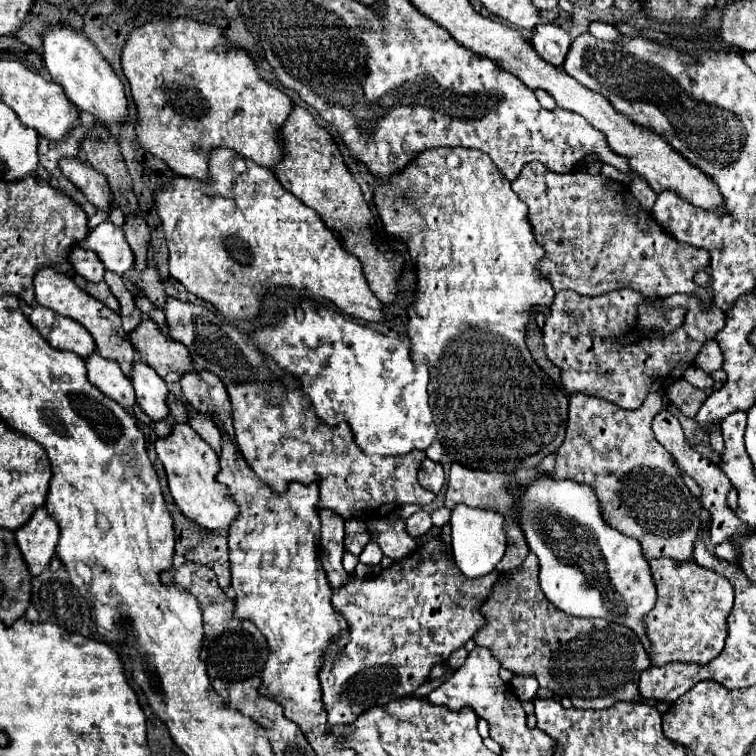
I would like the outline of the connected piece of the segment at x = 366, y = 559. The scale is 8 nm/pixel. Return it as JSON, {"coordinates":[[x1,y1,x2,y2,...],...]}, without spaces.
{"coordinates":[[370,541,370,543,364,547,364,551,362,551,362,555,360,555,360,561,366,563,366,565,378,565,378,563,382,561,382,551,380,551,380,547,378,547,374,541]]}

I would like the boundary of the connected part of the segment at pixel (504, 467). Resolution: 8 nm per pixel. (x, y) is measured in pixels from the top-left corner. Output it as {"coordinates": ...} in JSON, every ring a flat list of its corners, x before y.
{"coordinates":[[438,147,418,153,406,169,398,171,396,175,390,175,388,179,376,181,374,187,374,203,376,209,384,221,384,227,390,235,398,235,408,243,410,257,416,265,418,285,414,295,414,305,408,309,410,321,408,321,408,335,412,341,412,361,416,365,426,365,430,369,430,407,434,413,434,423,438,427,438,439,448,451,450,459,466,465,470,469,482,469,482,471,504,471,514,473,516,469,532,469,536,467,546,455,556,453,564,439,566,421,568,421,568,393,560,389,558,383,554,383,532,359,528,347,526,347,526,323,530,317,532,305,552,305,554,291,550,287,550,281,546,281,536,271,536,263,542,259,544,249,536,243,530,221,528,221,528,207,518,199,518,195,512,191,510,181,500,173,500,169,492,163,492,159,478,151,478,149,462,149,462,147]]}

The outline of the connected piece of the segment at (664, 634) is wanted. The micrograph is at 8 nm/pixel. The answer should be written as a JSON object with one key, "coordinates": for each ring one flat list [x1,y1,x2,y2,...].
{"coordinates":[[652,559,652,579,656,583,656,605,644,617,644,629,650,641,652,665,696,663,708,665,724,649,726,619,732,611,734,589,728,579,698,567,696,563,676,563,674,559]]}

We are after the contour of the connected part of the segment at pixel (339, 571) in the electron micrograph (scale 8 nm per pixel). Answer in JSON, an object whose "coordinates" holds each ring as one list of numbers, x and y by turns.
{"coordinates":[[322,509,318,511,320,521,322,521,322,539,320,539,320,560,325,570,330,587,336,591,348,581,348,573,344,570,342,557,345,553,344,536,345,520,328,511]]}

